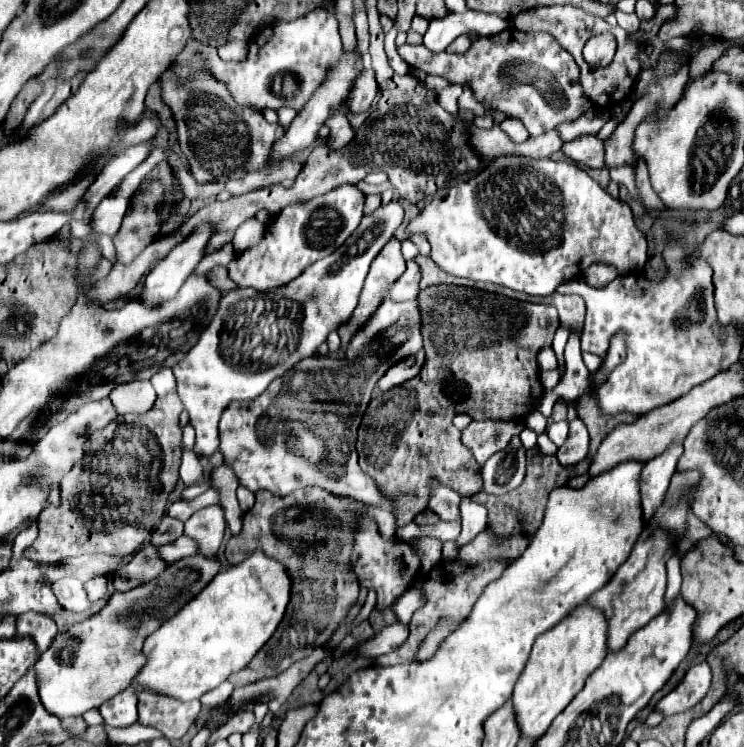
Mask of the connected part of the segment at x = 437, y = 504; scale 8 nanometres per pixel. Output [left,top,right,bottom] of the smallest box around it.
[430,480,460,522]

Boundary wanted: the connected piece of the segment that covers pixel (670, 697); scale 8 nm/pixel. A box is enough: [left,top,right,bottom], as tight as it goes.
[654,662,712,718]

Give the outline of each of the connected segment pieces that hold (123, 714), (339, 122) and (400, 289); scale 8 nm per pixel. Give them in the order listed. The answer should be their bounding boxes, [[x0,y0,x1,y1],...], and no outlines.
[[100,686,138,726],[326,112,354,148],[388,260,420,302]]

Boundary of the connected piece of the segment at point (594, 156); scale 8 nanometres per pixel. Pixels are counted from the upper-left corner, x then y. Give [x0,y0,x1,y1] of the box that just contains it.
[562,136,604,168]

